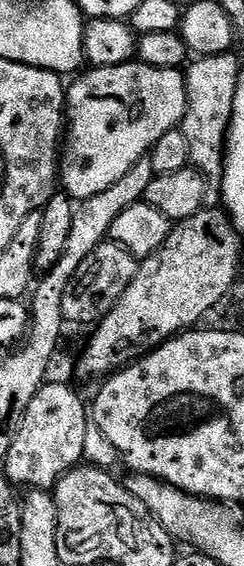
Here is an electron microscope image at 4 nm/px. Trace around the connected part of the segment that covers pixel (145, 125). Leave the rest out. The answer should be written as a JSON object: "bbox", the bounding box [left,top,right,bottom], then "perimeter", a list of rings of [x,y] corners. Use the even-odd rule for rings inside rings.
{"bbox":[59,61,188,201],"perimeter":[[[140,61],[89,69],[78,74],[73,81],[67,87],[67,138],[59,159],[59,183],[70,199],[80,201],[103,193],[103,189],[111,189],[127,169],[148,156],[163,133],[180,128],[188,109],[188,93],[185,75],[180,70],[148,67]]]}

